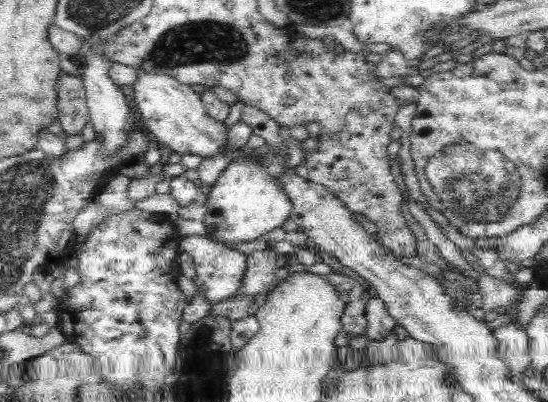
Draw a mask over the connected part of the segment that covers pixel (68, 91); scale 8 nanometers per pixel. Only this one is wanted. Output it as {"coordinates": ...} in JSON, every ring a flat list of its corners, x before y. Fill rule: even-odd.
{"coordinates":[[60,70,58,74,57,111,62,130,67,134,80,132,90,120,86,105,86,90,79,76]]}

